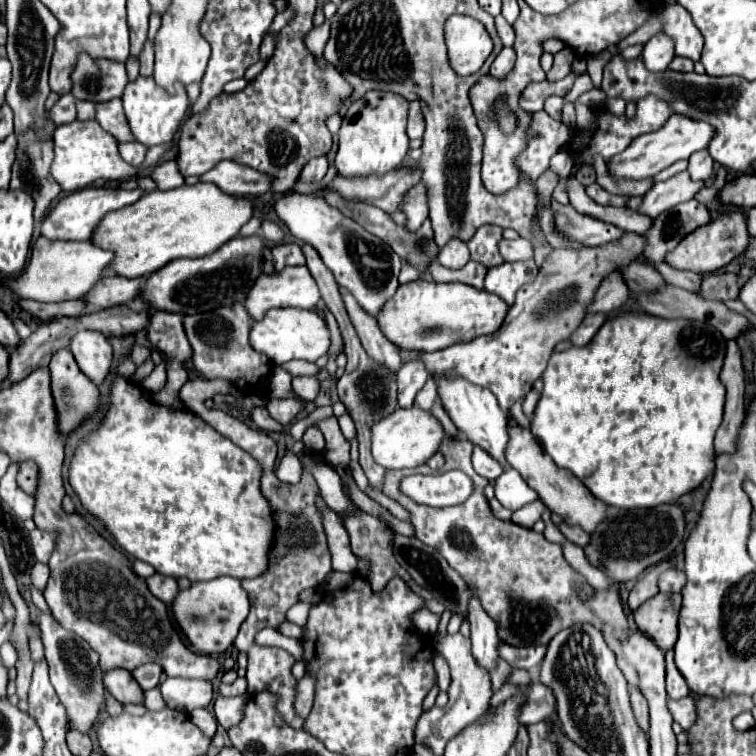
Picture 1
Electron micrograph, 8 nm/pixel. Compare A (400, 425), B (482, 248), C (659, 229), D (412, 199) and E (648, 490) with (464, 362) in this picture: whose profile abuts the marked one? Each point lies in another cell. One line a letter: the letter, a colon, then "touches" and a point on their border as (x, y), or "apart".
A: apart
B: apart
C: touches (645, 245)
D: apart
E: touches (546, 364)

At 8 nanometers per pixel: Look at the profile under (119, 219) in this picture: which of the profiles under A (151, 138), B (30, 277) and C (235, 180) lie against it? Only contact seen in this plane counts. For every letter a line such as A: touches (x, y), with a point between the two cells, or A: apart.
A: apart
B: touches (103, 249)
C: touches (223, 191)

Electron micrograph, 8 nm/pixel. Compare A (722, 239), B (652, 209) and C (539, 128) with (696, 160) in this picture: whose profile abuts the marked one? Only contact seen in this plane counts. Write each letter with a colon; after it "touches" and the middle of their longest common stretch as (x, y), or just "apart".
A: apart
B: touches (694, 178)
C: apart

